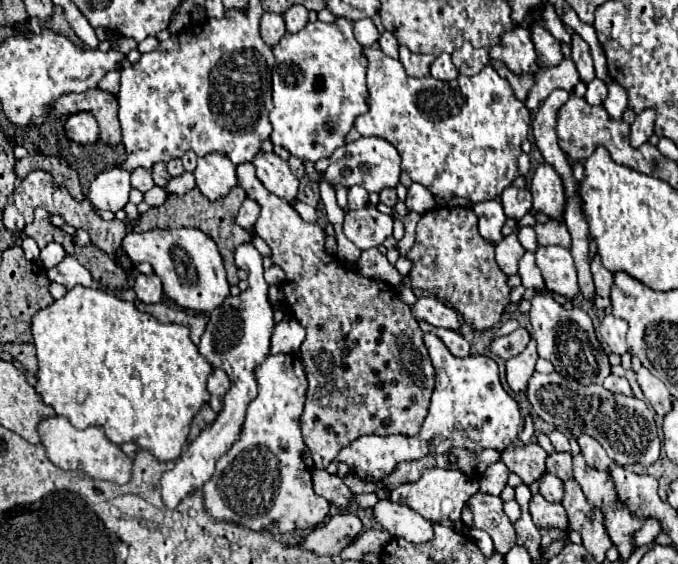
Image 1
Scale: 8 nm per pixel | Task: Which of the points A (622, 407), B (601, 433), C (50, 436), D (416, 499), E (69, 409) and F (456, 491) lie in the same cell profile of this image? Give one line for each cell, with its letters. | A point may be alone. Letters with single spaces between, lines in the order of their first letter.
A B
C
D F
E

